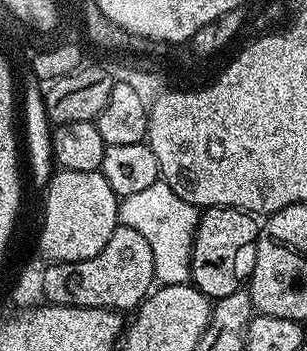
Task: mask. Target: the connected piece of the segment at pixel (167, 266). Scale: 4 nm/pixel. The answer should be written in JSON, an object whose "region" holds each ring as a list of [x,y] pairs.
{"region":[[[160,179],[136,195],[120,198],[117,207],[118,222],[131,227],[131,231],[139,231],[139,235],[151,243],[151,255],[155,255],[155,278],[161,285],[190,284],[193,272],[189,264],[198,216],[198,206],[187,203],[187,199],[179,199],[169,184]]]}

